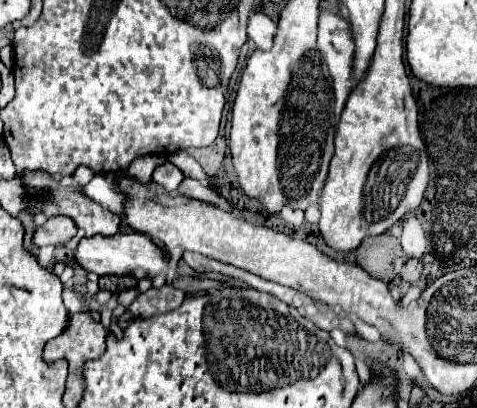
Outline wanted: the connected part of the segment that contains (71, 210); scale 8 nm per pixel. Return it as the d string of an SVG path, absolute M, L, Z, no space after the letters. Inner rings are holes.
M26 170L18 176L26 188L26 212L32 214L34 218L44 216L44 218L52 218L52 216L68 216L74 220L74 224L86 232L86 236L112 236L118 232L118 224L120 218L116 214L112 214L108 208L100 206L98 202L94 202L92 198L88 198L82 188L78 184L72 186L62 186L58 180L52 178L52 174L44 172L44 170Z

